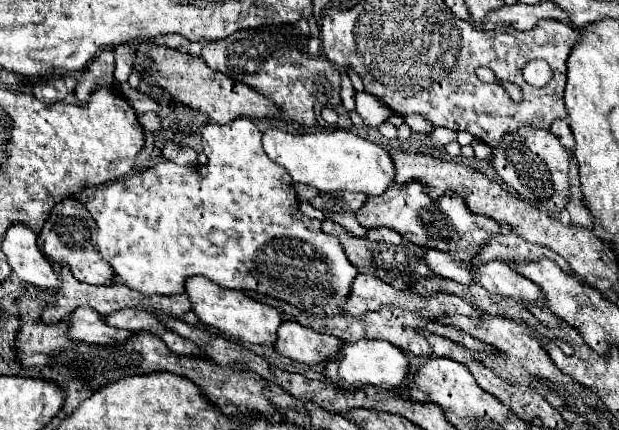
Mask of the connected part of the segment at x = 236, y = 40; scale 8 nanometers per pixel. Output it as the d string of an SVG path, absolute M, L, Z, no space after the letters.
M259 26L241 30L221 42L205 42L201 58L211 70L223 72L237 82L251 86L263 96L271 98L285 114L301 126L315 124L315 104L337 106L341 104L341 74L323 56L307 54L307 38L301 36L299 26Z

